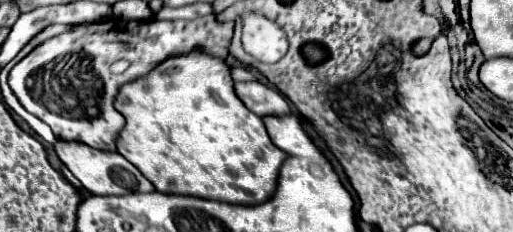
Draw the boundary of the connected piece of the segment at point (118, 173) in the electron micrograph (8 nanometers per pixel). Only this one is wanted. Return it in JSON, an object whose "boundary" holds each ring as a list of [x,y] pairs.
{"boundary":[[[56,142],[54,150],[58,158],[66,164],[66,168],[82,182],[82,186],[96,196],[122,196],[122,194],[134,194],[134,192],[154,192],[156,188],[152,182],[148,182],[136,166],[132,166],[124,156],[118,152],[102,152],[90,146],[84,146],[80,142]]]}

